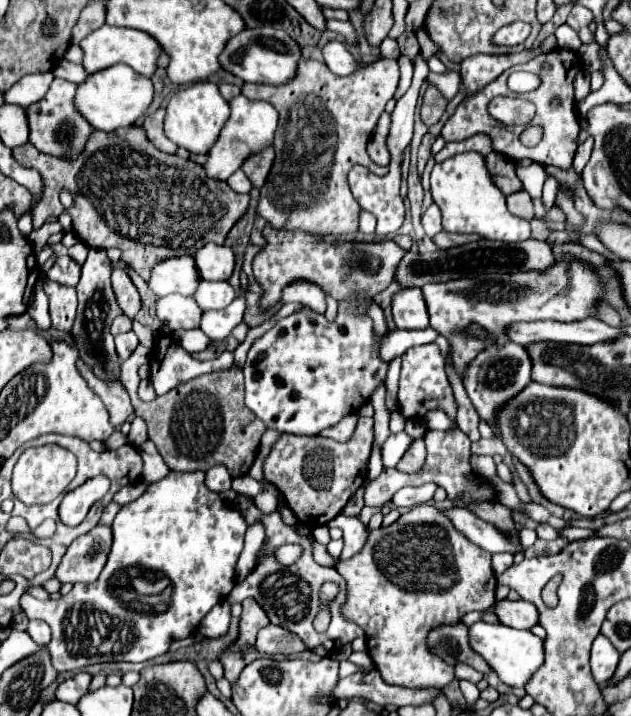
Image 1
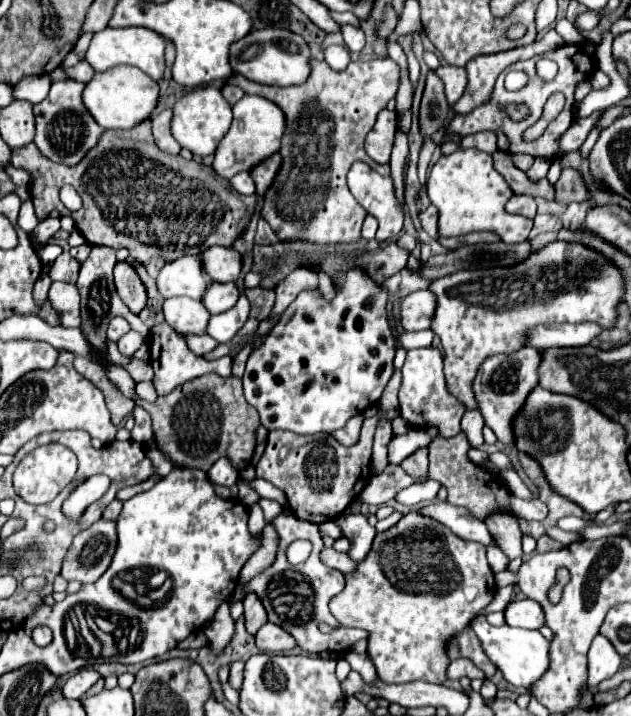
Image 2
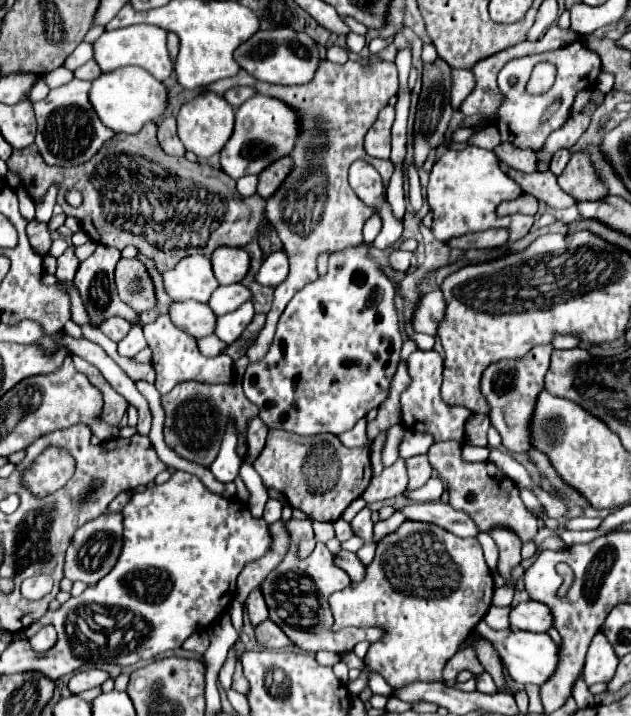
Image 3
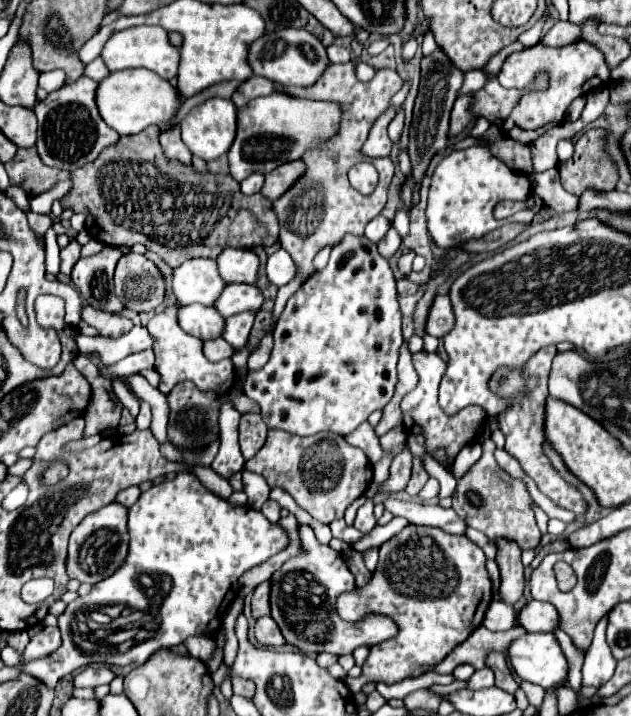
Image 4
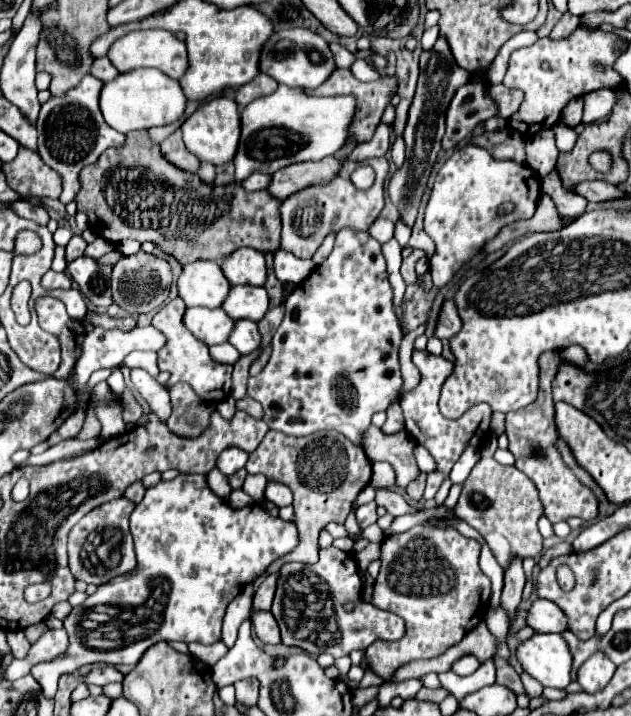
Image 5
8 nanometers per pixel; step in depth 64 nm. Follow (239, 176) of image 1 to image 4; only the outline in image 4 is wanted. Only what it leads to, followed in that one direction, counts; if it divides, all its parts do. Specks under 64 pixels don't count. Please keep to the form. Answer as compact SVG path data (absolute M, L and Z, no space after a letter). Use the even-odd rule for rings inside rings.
M252 174L252 176L248 176L246 180L240 182L240 190L242 190L244 194L250 196L250 194L260 192L262 184L264 184L264 176L262 176L262 174Z

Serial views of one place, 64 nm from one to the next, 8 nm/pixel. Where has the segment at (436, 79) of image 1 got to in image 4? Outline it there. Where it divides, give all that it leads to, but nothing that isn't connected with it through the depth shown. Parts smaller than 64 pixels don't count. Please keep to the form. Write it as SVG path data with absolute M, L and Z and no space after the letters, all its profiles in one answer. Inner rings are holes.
M480 70L464 72L464 82L462 82L460 90L458 90L458 96L468 94L468 92L476 92L476 90L480 90L480 88L484 86L484 82L486 82L486 76L484 76L484 74L480 74Z

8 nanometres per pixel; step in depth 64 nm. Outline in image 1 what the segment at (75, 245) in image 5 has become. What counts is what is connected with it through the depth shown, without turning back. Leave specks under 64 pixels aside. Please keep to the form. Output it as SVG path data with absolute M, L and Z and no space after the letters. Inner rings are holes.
M62 256L56 260L56 264L46 272L46 276L58 284L64 286L76 286L80 280L80 266L70 258Z

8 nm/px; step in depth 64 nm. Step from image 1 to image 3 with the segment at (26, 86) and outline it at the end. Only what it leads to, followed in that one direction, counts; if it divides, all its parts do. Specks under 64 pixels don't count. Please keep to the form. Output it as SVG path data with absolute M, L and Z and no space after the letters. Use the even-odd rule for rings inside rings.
M38 78L34 84L32 84L32 88L28 90L28 100L30 102L38 102L38 100L44 100L46 96L48 96L48 86L46 86L46 82L42 80L42 78Z

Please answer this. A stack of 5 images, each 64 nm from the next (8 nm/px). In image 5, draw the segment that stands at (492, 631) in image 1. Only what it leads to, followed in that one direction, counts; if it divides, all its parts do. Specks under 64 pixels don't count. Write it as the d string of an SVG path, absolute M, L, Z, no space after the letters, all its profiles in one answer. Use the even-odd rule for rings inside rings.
M534 634L516 648L520 668L542 686L566 688L570 684L572 654L560 634Z

